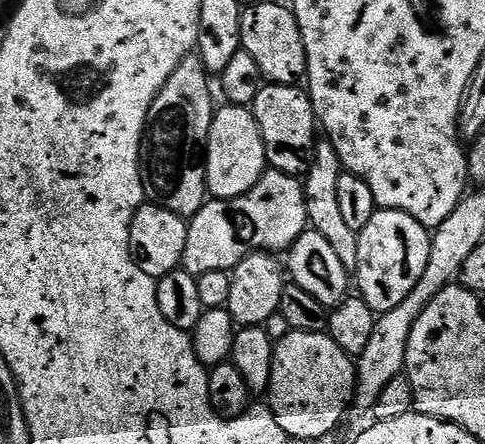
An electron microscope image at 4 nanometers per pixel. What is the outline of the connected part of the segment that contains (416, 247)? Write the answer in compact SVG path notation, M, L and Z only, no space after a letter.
M386 209L376 210L375 216L365 225L365 229L359 232L359 257L357 266L359 266L359 291L358 298L369 305L369 309L376 313L382 313L401 305L405 297L413 289L415 279L403 276L403 266L406 265L407 259L416 259L422 261L429 257L431 248L431 231L422 227L409 213L404 211L388 211Z

